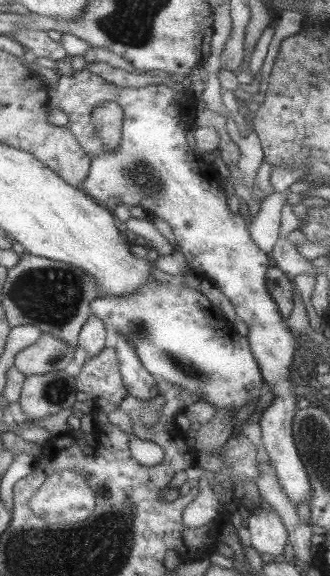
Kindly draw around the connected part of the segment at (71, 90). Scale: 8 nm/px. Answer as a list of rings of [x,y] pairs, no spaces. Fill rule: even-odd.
[[[83,68],[73,72],[72,76],[58,74],[56,85],[47,87],[48,109],[58,108],[67,114],[67,125],[75,141],[91,158],[89,173],[82,183],[81,190],[93,200],[103,204],[115,197],[124,206],[140,206],[150,218],[161,218],[170,226],[175,242],[181,251],[189,269],[195,272],[199,279],[207,279],[215,283],[219,290],[233,305],[236,315],[245,322],[248,328],[246,339],[251,354],[259,365],[262,381],[269,385],[269,392],[276,395],[269,406],[260,414],[258,424],[263,448],[268,454],[270,466],[275,470],[279,486],[287,494],[290,502],[297,505],[311,498],[311,485],[307,481],[307,473],[293,440],[293,413],[296,403],[292,381],[289,380],[289,368],[292,356],[295,354],[296,340],[285,325],[285,319],[279,314],[273,298],[267,292],[265,273],[267,270],[267,254],[262,252],[252,241],[247,230],[247,221],[243,221],[239,213],[235,214],[227,206],[224,194],[224,173],[215,163],[204,162],[202,158],[192,153],[185,138],[189,129],[195,129],[196,104],[198,99],[189,90],[179,92],[167,85],[146,85],[132,88],[121,87],[103,80],[98,75]],[[101,102],[115,102],[123,111],[123,123],[118,148],[107,153],[102,148],[101,138],[90,122],[91,110]]]

